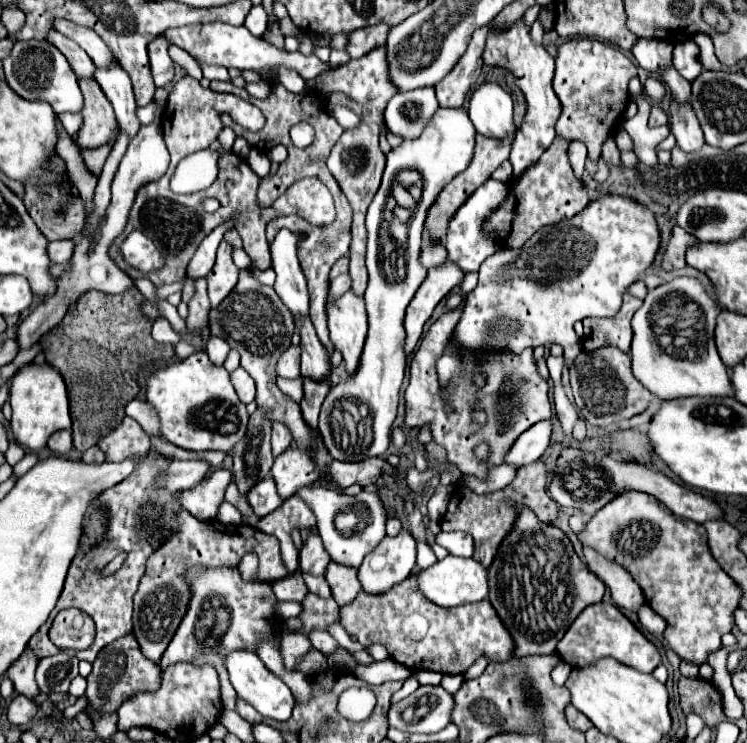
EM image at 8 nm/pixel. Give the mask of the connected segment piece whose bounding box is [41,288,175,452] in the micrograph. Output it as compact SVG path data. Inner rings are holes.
M137 288L111 296L105 292L87 292L79 298L79 306L75 306L55 330L49 330L49 334L41 338L47 362L65 378L73 420L73 444L79 452L95 446L105 434L111 434L121 424L127 402L139 392L139 370L157 360L167 362L175 356L171 344L153 342L153 322L139 310L143 300Z

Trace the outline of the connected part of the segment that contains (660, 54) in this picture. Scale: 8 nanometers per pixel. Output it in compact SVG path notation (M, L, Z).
M639 38L639 42L633 46L631 52L641 68L645 68L651 74L661 76L659 72L665 66L671 66L671 50L673 50L673 46L667 44L665 40Z

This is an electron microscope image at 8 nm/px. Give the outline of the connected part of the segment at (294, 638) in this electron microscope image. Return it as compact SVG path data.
M285 632L281 638L281 658L283 658L283 666L293 672L297 670L299 662L303 660L303 656L311 650L311 642L307 636L299 636L297 632Z

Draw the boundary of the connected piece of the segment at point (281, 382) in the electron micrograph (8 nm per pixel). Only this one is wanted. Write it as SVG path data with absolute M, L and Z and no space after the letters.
M297 376L295 380L287 380L287 378L277 378L277 386L283 394L287 394L291 400L301 402L303 398L303 376Z

